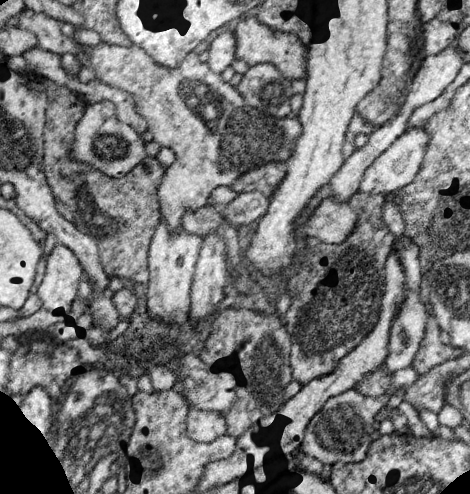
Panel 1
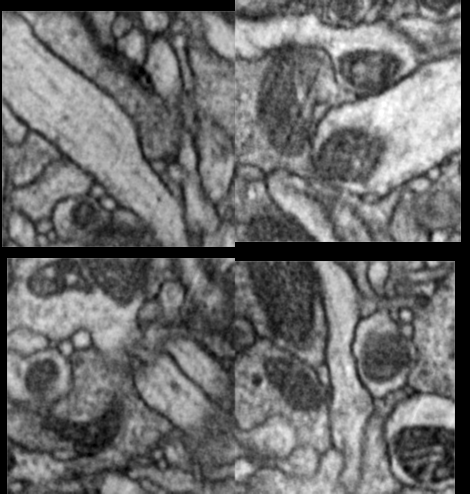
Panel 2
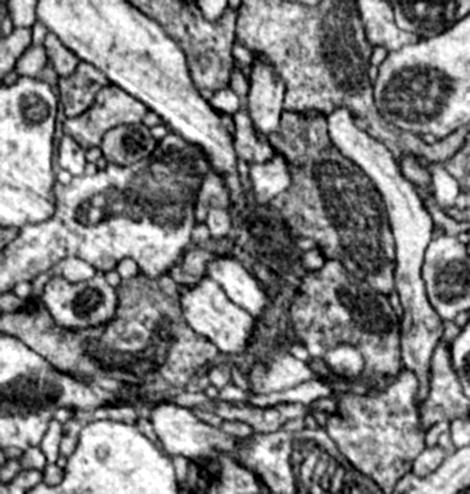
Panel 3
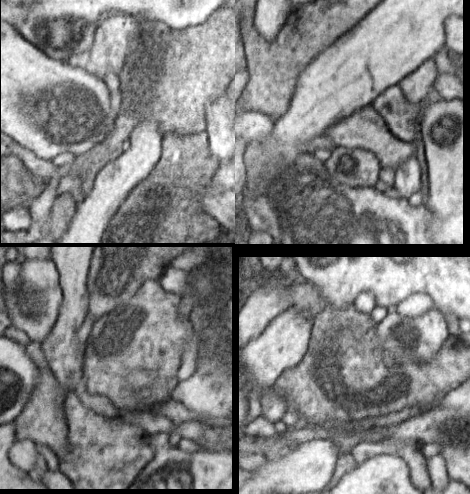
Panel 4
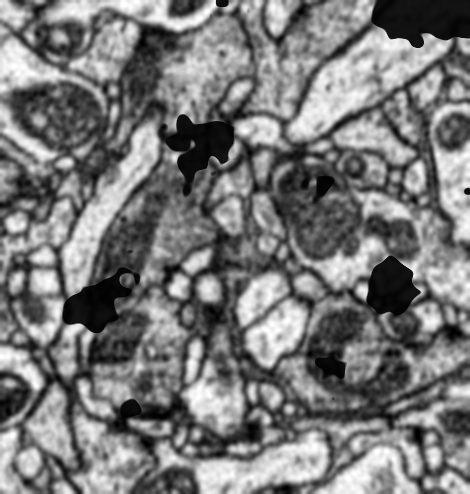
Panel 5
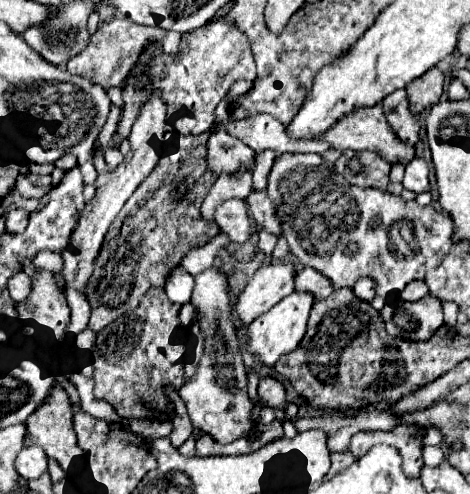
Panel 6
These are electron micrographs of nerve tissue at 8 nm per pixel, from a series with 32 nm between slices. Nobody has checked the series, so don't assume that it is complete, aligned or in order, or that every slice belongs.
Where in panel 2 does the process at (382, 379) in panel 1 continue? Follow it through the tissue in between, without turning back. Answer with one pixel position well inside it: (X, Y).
(367, 307)

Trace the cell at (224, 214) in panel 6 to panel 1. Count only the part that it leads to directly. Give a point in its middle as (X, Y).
(331, 221)

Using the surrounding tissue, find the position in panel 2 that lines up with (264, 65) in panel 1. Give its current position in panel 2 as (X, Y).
(58, 206)

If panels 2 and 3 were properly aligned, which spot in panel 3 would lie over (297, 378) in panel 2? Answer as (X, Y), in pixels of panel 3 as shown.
(367, 301)

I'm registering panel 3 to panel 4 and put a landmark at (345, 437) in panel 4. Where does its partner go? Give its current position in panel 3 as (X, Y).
(145, 401)

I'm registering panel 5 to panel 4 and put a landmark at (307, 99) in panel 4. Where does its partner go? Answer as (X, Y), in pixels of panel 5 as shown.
(315, 102)

